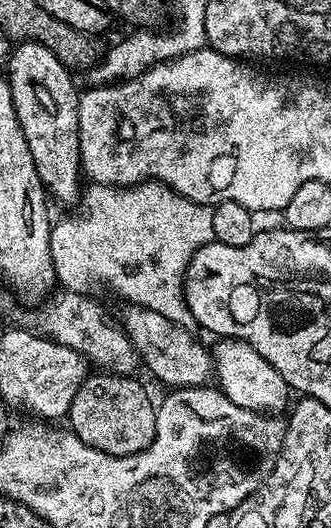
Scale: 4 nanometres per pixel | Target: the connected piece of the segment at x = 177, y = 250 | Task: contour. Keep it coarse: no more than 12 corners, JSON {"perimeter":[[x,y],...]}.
{"perimeter":[[91,184],[51,230],[86,280],[194,329],[183,301],[212,205],[168,184]]}

